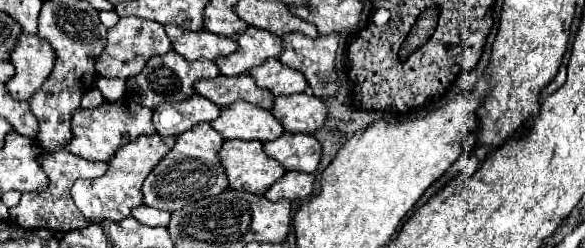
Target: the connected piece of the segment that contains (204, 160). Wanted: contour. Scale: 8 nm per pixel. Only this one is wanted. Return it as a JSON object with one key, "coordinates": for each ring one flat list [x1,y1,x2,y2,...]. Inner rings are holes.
{"coordinates":[[209,123,195,125,193,129,179,135,177,143,169,151,169,155,145,179,143,203,149,207,157,207,157,209,173,213,173,211,183,209,185,205,191,205,193,201,227,191,229,181,227,181,225,169,217,157,223,143,225,143,225,139,217,131,213,131,213,127]]}

